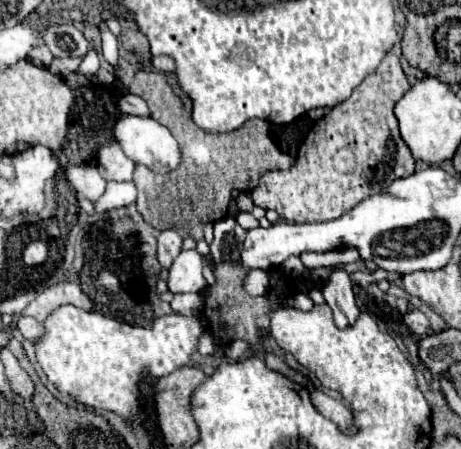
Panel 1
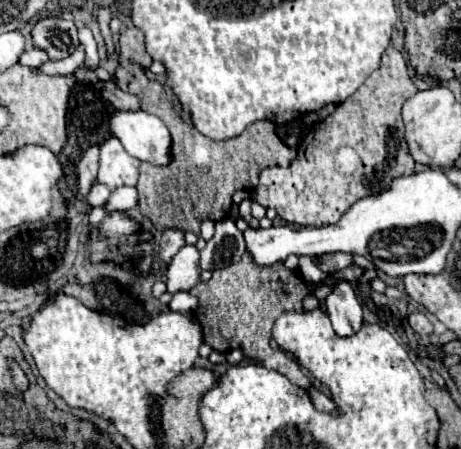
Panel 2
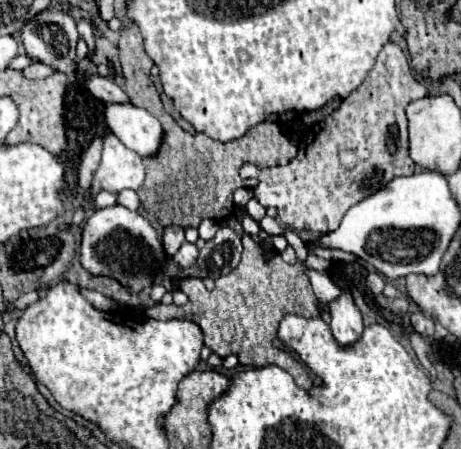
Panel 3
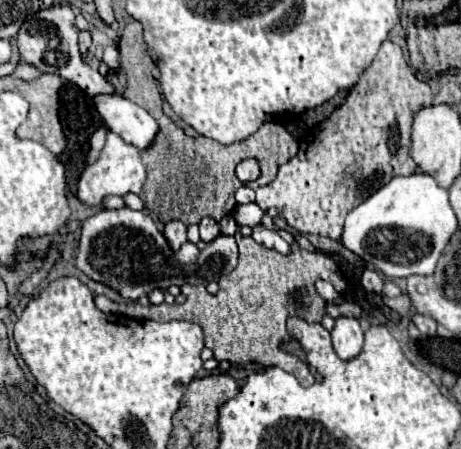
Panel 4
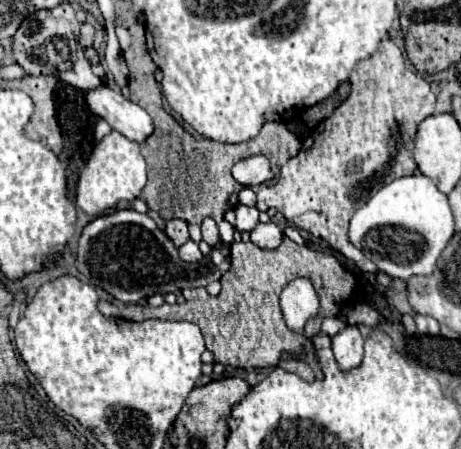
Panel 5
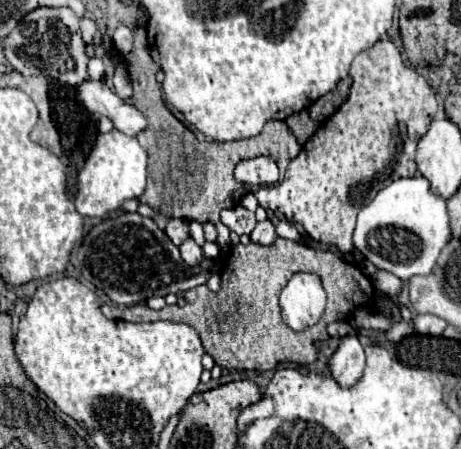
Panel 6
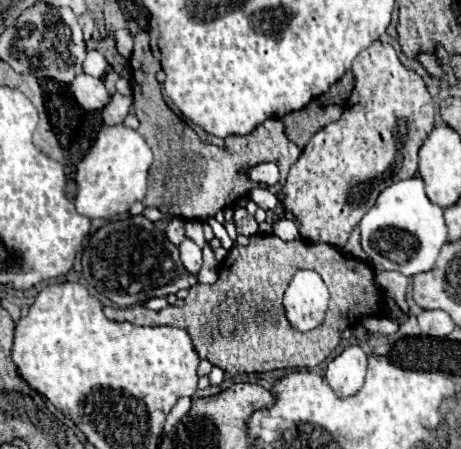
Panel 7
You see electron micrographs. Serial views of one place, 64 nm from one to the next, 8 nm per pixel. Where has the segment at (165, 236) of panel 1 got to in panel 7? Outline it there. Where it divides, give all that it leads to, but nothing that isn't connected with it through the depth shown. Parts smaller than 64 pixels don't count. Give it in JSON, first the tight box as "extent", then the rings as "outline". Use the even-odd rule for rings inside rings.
{"extent":[166,218,184,246],"outline":[[[178,218],[170,220],[170,224],[166,228],[166,236],[170,238],[172,244],[178,246],[184,240],[184,220],[178,220]]]}

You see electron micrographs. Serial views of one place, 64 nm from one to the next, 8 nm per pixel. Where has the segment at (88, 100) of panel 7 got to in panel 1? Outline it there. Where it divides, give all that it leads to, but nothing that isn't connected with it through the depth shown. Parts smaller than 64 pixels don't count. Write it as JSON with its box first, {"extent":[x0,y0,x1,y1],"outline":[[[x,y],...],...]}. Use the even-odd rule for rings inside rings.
{"extent":[114,114,180,174],"outline":[[[128,114],[120,116],[114,126],[114,136],[130,160],[134,160],[136,164],[144,164],[158,174],[172,172],[180,162],[180,150],[176,138],[170,134],[166,126],[162,126],[152,116],[128,116]]]}

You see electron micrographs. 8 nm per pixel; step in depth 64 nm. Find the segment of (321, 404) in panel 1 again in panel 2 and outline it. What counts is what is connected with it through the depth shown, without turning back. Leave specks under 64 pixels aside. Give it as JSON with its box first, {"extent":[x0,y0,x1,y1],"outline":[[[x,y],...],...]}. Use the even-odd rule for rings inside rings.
{"extent":[308,388,336,412],"outline":[[[310,388],[308,390],[310,392],[310,398],[312,398],[312,402],[314,402],[314,406],[318,408],[318,410],[326,410],[326,412],[336,412],[336,404],[326,396],[326,394],[322,394],[322,392],[318,392],[316,388]]]}

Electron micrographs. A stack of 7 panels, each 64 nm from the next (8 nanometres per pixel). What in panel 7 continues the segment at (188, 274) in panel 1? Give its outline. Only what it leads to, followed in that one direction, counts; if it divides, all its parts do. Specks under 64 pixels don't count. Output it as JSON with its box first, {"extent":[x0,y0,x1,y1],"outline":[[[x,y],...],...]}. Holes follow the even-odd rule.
{"extent":[178,238,202,276],"outline":[[[186,238],[178,246],[178,250],[180,250],[180,260],[182,260],[184,268],[188,270],[188,274],[196,276],[200,272],[200,268],[202,268],[202,250],[190,238]]]}

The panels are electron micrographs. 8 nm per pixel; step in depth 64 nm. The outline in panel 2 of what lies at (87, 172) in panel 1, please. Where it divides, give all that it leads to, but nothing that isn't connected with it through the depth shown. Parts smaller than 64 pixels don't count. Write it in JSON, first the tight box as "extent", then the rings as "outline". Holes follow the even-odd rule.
{"extent":[88,182,110,206],"outline":[[[94,182],[92,190],[90,190],[90,194],[88,194],[88,204],[90,204],[90,206],[104,206],[104,204],[108,202],[108,198],[110,198],[110,190],[108,190],[104,184]]]}

